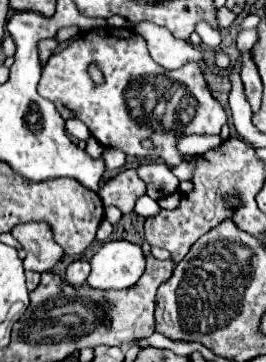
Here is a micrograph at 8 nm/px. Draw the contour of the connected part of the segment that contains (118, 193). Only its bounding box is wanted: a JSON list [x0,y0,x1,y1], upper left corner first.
[98,170,146,214]

